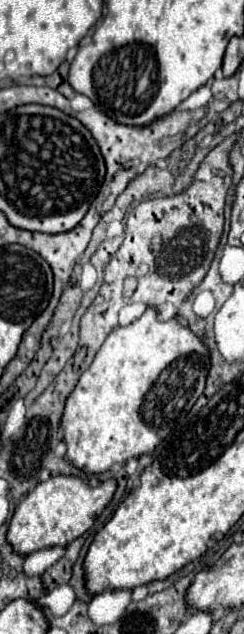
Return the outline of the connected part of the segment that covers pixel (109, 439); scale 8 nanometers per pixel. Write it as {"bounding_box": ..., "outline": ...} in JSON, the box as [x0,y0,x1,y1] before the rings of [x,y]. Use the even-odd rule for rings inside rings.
{"bounding_box":[61,308,209,474],"outline":[[[147,308],[145,314],[129,326],[115,328],[65,400],[61,416],[63,442],[67,444],[65,458],[85,474],[101,474],[113,464],[125,464],[129,458],[153,454],[159,442],[165,440],[165,436],[181,418],[185,418],[195,400],[203,394],[209,364],[209,350],[201,338],[197,338],[187,326],[179,326],[175,318],[159,322],[153,308]]]}

